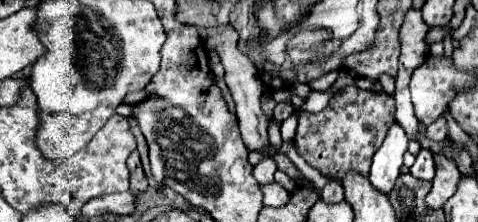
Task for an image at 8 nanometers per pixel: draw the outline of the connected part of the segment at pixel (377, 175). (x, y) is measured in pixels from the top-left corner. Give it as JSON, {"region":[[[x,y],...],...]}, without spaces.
{"region":[[[394,121],[386,133],[384,143],[372,157],[370,181],[378,189],[382,189],[382,193],[388,193],[396,183],[396,177],[400,175],[402,167],[402,155],[406,151],[408,151],[408,135],[404,133],[402,125]]]}

